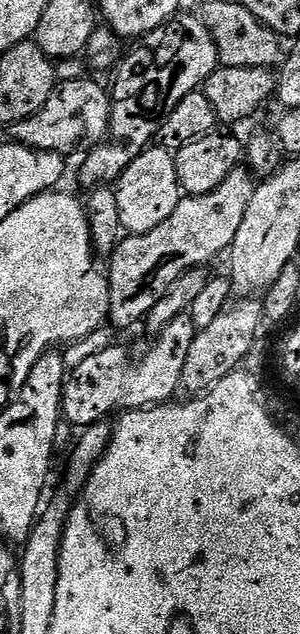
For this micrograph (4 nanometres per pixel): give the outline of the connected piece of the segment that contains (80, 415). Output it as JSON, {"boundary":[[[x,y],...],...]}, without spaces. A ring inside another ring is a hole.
{"boundary":[[[182,315],[171,319],[167,327],[163,327],[156,334],[153,346],[146,351],[142,357],[129,357],[129,353],[119,346],[113,345],[110,349],[101,349],[98,353],[93,353],[90,357],[85,357],[77,366],[68,370],[65,378],[65,390],[61,400],[61,412],[64,420],[69,421],[78,427],[86,427],[95,424],[97,421],[104,421],[109,417],[108,413],[114,415],[130,409],[145,409],[146,407],[156,407],[168,402],[173,392],[181,389],[181,376],[183,375],[183,363],[187,363],[187,351],[191,351],[191,343],[195,343],[198,335],[197,324],[192,316]]]}

